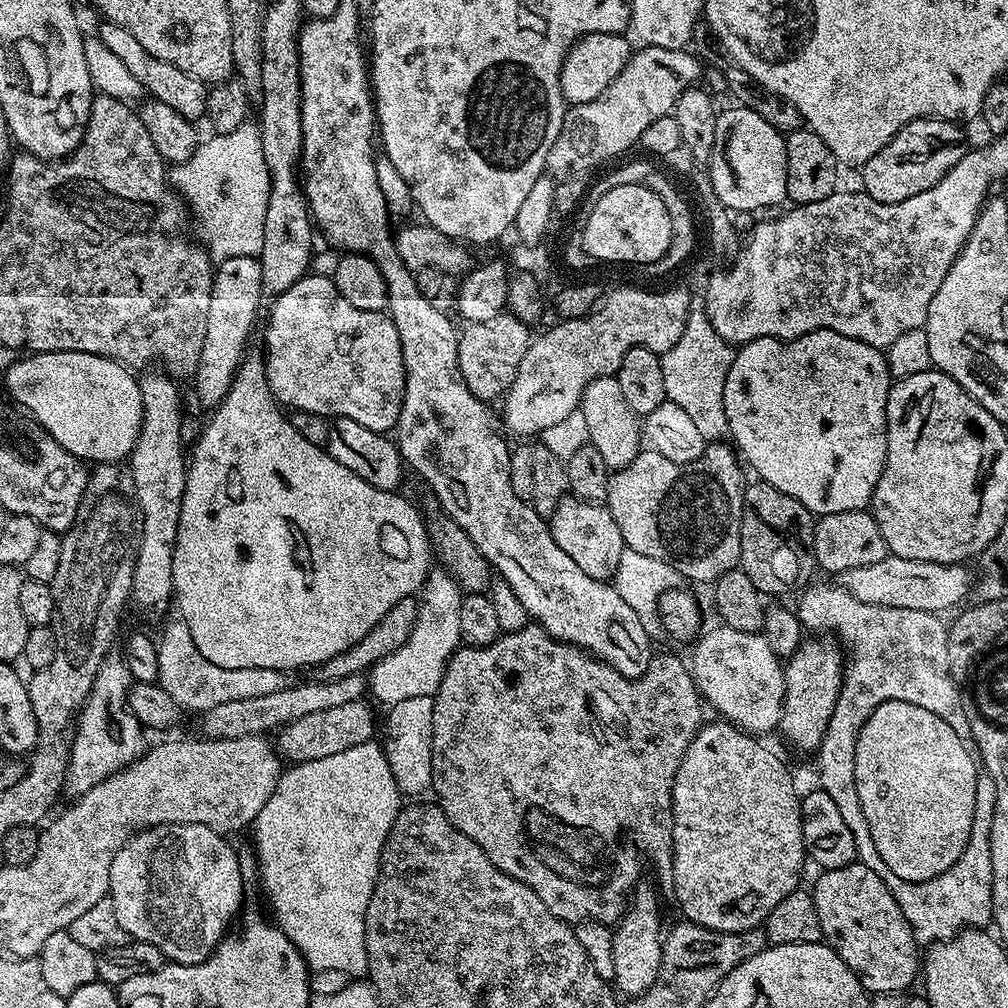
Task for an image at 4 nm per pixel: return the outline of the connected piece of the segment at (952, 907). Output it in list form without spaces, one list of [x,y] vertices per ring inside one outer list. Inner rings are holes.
[[[980,774],[977,778],[977,801],[974,802],[973,828],[970,830],[965,852],[950,866],[952,872],[948,870],[948,876],[941,876],[935,883],[924,885],[924,888],[907,888],[907,886],[903,886],[901,884],[901,878],[898,878],[896,874],[892,874],[890,867],[886,866],[883,860],[876,860],[878,851],[876,851],[871,840],[869,840],[867,824],[852,824],[850,834],[854,834],[854,846],[856,847],[859,863],[866,865],[870,870],[874,870],[874,874],[878,874],[878,878],[882,878],[882,882],[886,882],[886,886],[892,891],[894,898],[898,902],[898,906],[902,906],[902,914],[906,914],[906,922],[910,922],[917,945],[931,946],[939,941],[949,940],[963,929],[979,928],[993,923],[990,826],[992,825],[992,816],[994,813],[996,813],[996,787],[987,774]]]

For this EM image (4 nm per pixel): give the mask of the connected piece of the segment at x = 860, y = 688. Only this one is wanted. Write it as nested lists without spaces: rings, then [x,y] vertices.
[[[839,583],[815,584],[799,593],[800,601],[794,604],[794,611],[801,625],[812,634],[832,634],[828,632],[844,627],[852,647],[852,660],[850,656],[840,690],[846,690],[846,696],[862,698],[850,704],[872,712],[887,700],[914,703],[938,714],[960,739],[971,741],[968,715],[962,710],[962,688],[950,674],[946,654],[948,628],[940,621],[941,617],[935,612],[906,609],[902,612],[904,620],[896,620],[898,612],[890,606],[860,602]]]

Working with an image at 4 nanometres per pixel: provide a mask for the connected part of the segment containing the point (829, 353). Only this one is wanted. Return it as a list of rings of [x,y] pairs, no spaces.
[[[819,328],[813,332],[807,332],[805,336],[783,342],[775,340],[773,336],[763,336],[743,345],[733,355],[732,365],[726,374],[726,382],[722,390],[722,402],[728,419],[728,436],[731,443],[738,449],[743,463],[749,469],[752,467],[759,479],[765,480],[767,484],[778,490],[782,490],[782,494],[790,494],[790,498],[802,502],[802,506],[806,506],[809,512],[817,517],[849,512],[850,510],[864,510],[871,505],[872,495],[878,486],[878,478],[882,474],[886,462],[886,450],[888,449],[886,402],[888,401],[889,387],[890,375],[885,353],[866,342],[858,342],[846,334],[838,334],[829,328]]]

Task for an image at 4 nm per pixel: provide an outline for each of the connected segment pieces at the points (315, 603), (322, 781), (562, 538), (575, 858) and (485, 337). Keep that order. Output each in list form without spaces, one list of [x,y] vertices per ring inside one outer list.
[[[252,350],[245,351],[244,363],[232,379],[226,398],[209,415],[213,416],[209,418],[204,433],[197,438],[196,449],[193,452],[191,449],[190,452],[174,550],[174,604],[180,607],[179,619],[184,620],[190,628],[190,637],[198,646],[199,653],[216,666],[270,667],[283,670],[308,668],[311,664],[319,666],[366,638],[366,634],[387,614],[394,602],[407,596],[416,596],[423,589],[434,560],[434,549],[430,543],[429,525],[406,497],[400,496],[399,491],[387,492],[370,486],[370,482],[358,478],[354,470],[346,470],[342,462],[335,460],[321,445],[308,442],[291,425],[285,409],[276,403],[276,397],[270,390],[270,382],[264,369],[265,355],[263,351],[256,352],[254,354]]]
[[[371,740],[348,750],[318,758],[314,760],[299,761],[290,770],[285,769],[277,782],[274,794],[266,802],[266,806],[259,811],[253,820],[251,832],[254,838],[254,855],[257,859],[258,873],[272,908],[271,915],[281,930],[294,942],[295,946],[303,954],[303,958],[311,971],[342,970],[349,978],[362,978],[368,973],[368,955],[365,946],[365,916],[369,908],[370,898],[373,896],[374,886],[377,882],[377,874],[380,872],[381,850],[385,840],[393,828],[403,805],[401,790],[397,786],[392,774],[391,766],[387,762],[385,749],[377,741]]]
[[[568,494],[560,501],[560,505],[552,511],[550,517],[552,537],[566,554],[570,554],[577,566],[590,578],[611,581],[618,570],[618,558],[624,553],[624,539],[622,530],[618,530],[618,522],[610,514],[610,510],[603,503],[589,504],[586,500],[578,500]]]
[[[529,622],[522,630],[503,633],[481,648],[461,646],[448,659],[433,702],[431,791],[441,796],[438,803],[448,821],[462,830],[466,838],[473,840],[484,851],[486,858],[498,866],[498,870],[530,886],[530,890],[534,890],[534,894],[546,902],[550,914],[573,926],[582,920],[597,920],[612,926],[624,915],[626,897],[641,879],[640,863],[644,856],[660,868],[667,869],[671,865],[674,774],[678,774],[682,754],[705,719],[700,704],[700,689],[696,686],[689,665],[685,661],[683,664],[676,656],[653,655],[646,674],[632,680],[618,674],[595,656],[589,656],[584,649],[555,640],[539,624]]]
[[[505,310],[494,318],[486,318],[486,322],[465,323],[463,327],[458,342],[458,366],[462,370],[462,378],[470,394],[479,400],[499,401],[514,382],[522,356],[526,354],[530,343],[529,325]]]

